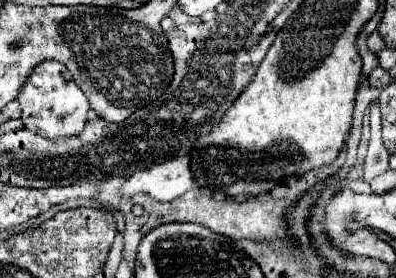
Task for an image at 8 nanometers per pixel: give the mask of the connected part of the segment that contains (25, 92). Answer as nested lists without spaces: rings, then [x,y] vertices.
[[[46,61],[28,75],[28,83],[20,89],[18,103],[22,109],[22,123],[28,131],[46,137],[46,139],[62,139],[62,137],[72,137],[80,135],[84,129],[84,123],[88,121],[88,111],[90,105],[80,91],[80,87],[74,83],[72,75],[66,71],[62,63],[56,61]]]

